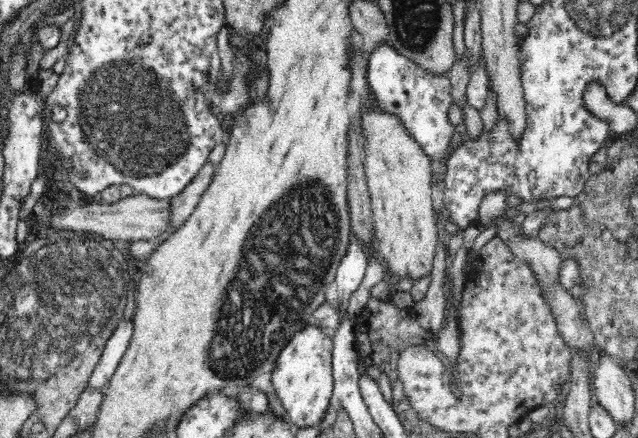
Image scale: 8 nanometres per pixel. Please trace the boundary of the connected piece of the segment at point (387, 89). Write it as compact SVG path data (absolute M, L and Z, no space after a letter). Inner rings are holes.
M383 41L370 52L367 83L375 97L375 107L397 115L413 141L421 146L432 162L445 162L455 131L455 126L447 120L447 111L453 103L448 75L435 75L425 71L419 64L399 54L390 41Z

